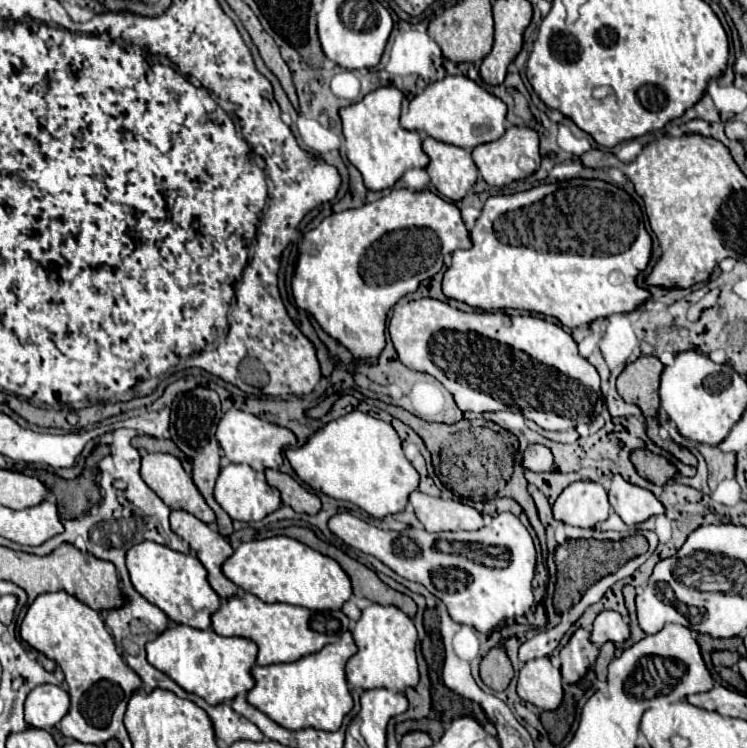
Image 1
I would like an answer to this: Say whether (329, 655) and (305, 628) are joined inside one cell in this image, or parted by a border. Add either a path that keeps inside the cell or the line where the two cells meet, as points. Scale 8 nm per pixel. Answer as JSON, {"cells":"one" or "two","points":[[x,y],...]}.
{"cells":"two","points":[[297,661],[297,659],[301,659],[305,655],[318,653],[329,643],[336,643],[343,634],[343,631],[345,631]]}

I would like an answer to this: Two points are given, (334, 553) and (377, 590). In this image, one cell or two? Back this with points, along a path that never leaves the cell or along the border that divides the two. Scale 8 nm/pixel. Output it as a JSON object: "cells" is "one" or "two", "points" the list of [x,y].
{"cells":"one","points":[[356,573]]}

